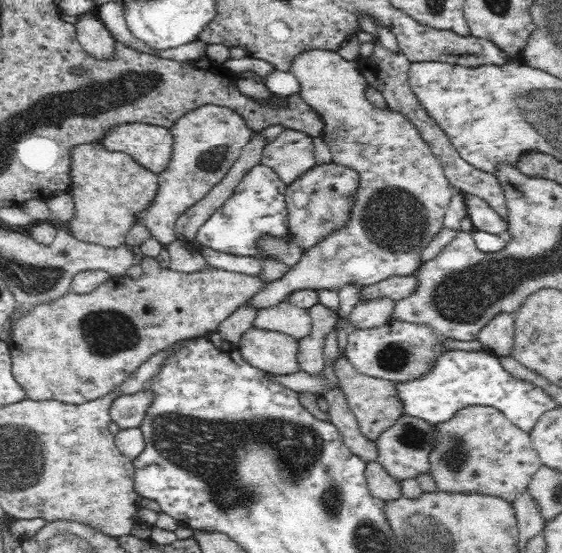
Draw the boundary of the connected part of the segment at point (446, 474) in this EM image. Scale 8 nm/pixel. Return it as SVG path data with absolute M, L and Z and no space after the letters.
M465 407L452 419L432 426L434 445L429 455L430 475L439 491L450 493L483 493L513 501L528 488L533 474L542 465L533 448L530 434L517 428L501 411L493 407Z

